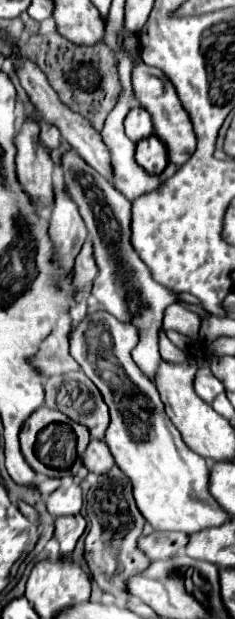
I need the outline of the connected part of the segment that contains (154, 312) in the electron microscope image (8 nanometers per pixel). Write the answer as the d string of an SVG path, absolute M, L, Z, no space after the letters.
M66 150L62 154L62 170L64 170L64 184L66 192L72 198L72 202L78 206L80 216L84 218L88 240L94 248L94 258L100 268L96 280L94 280L94 298L102 304L104 310L114 314L118 320L132 322L140 332L140 342L132 350L132 358L136 358L136 364L152 378L156 374L156 366L160 364L160 352L158 352L158 334L162 330L164 310L170 304L182 302L178 298L178 292L164 288L152 278L152 272L148 266L144 266L142 258L136 254L130 242L130 202L104 178L100 176L92 166L88 166L76 150Z

